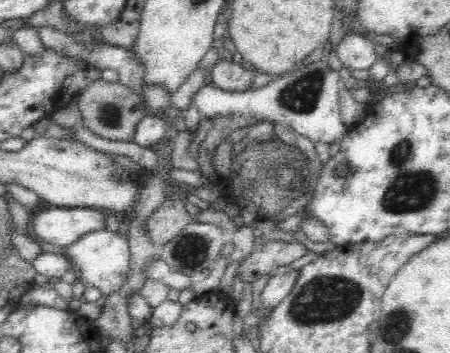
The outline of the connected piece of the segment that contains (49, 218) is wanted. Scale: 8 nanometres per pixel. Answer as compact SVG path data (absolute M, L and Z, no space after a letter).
M56 207L42 211L34 209L28 230L31 238L38 243L48 242L65 247L90 230L106 228L105 213L94 208Z

